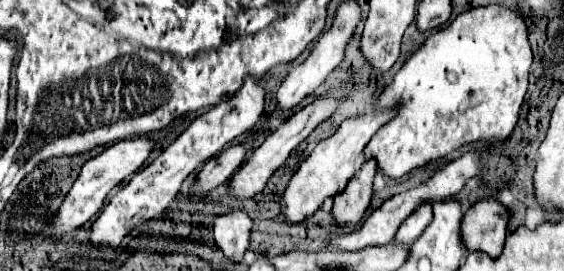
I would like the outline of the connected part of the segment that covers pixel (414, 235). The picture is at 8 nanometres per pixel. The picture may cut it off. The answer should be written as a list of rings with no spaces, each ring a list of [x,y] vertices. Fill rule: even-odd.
[[[431,202],[427,204],[421,204],[403,224],[401,224],[401,228],[399,228],[399,232],[397,232],[397,242],[401,242],[401,244],[405,244],[405,246],[411,246],[421,234],[423,234],[423,230],[429,226],[429,222],[431,222],[431,218],[433,218],[433,210],[431,210]]]

